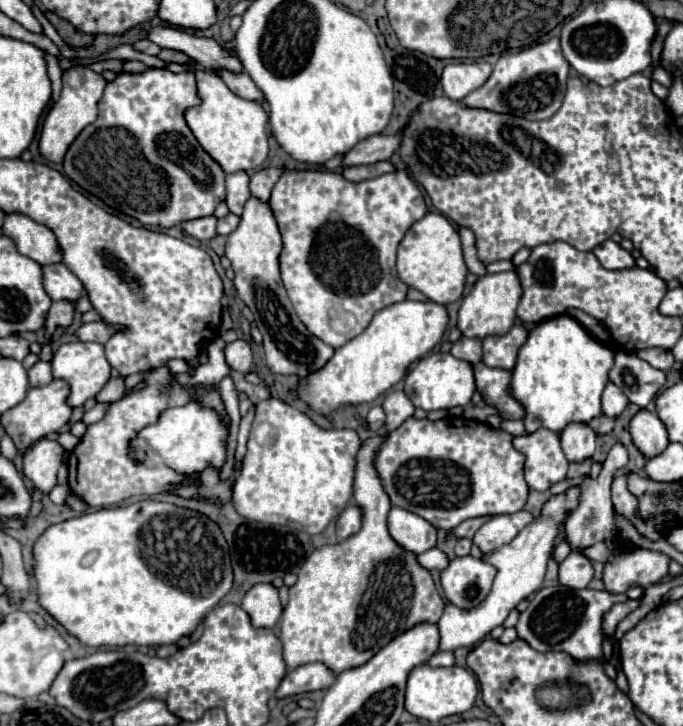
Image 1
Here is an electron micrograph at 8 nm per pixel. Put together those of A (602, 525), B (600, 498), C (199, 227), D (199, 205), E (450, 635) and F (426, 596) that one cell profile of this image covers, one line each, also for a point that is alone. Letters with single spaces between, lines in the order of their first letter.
A B
C
D
E
F

